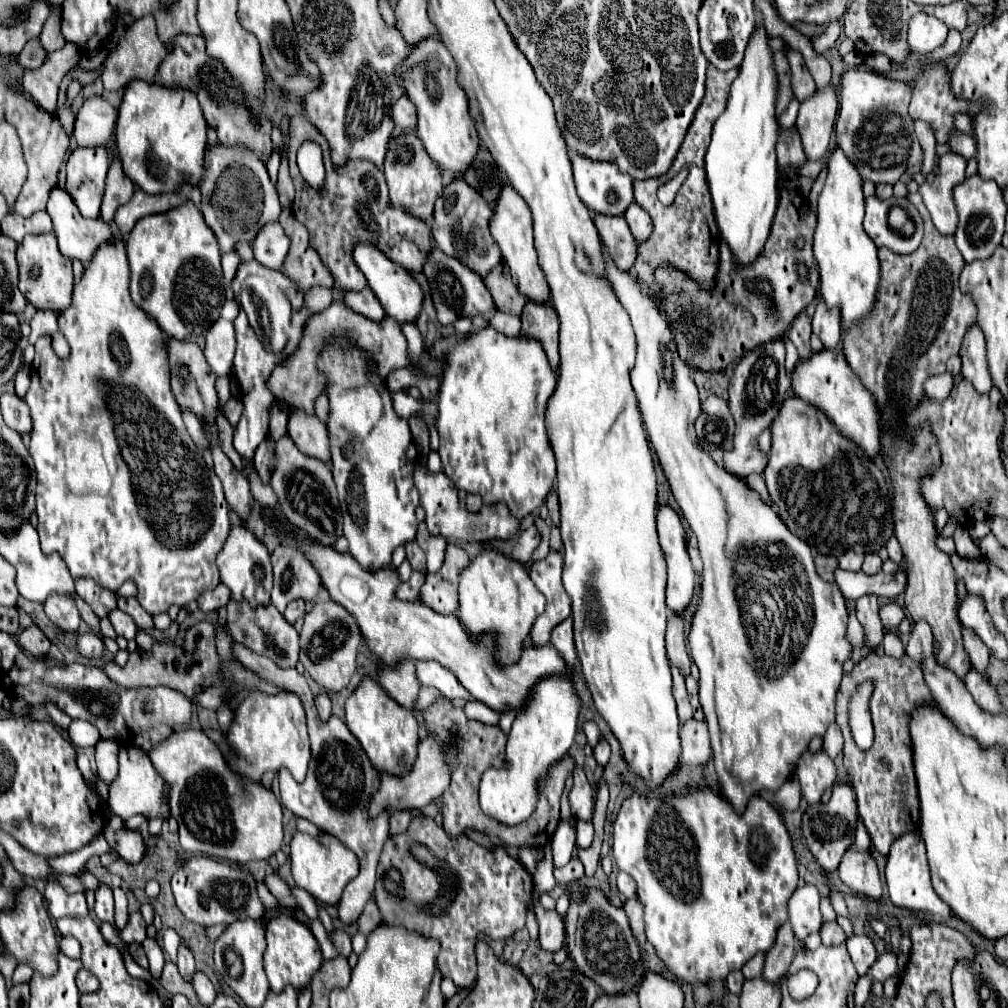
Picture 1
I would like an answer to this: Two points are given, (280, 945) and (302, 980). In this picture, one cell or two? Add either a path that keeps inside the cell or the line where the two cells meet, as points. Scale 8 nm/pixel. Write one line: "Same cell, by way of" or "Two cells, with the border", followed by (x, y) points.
Same cell, by way of (280, 953), (299, 970)

